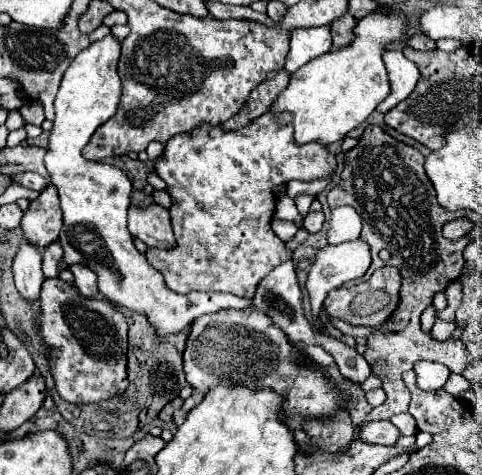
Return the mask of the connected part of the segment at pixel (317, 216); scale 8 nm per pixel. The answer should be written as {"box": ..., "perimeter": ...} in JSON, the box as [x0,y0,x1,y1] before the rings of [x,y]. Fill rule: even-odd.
{"box":[303,212,325,234],"perimeter":[[[309,212],[309,214],[307,214],[307,218],[303,220],[303,226],[313,234],[313,232],[319,232],[319,230],[321,230],[323,222],[325,222],[323,212]]]}

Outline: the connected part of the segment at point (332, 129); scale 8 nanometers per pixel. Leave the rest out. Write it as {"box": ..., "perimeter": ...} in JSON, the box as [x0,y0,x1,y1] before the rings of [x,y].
{"box":[271,6,411,144],"perimeter":[[[391,6],[383,12],[367,14],[361,18],[353,30],[355,38],[349,46],[341,50],[331,50],[295,72],[289,86],[279,94],[277,102],[271,106],[273,112],[291,112],[295,126],[297,144],[319,140],[323,144],[333,144],[343,140],[345,134],[357,128],[377,106],[383,102],[391,84],[387,80],[383,54],[389,44],[403,42],[407,38],[411,22],[405,12],[395,12]]]}

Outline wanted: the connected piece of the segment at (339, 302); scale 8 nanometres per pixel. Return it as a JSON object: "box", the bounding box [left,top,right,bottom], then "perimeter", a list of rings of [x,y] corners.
{"box":[325,266,401,326],"perimeter":[[[383,266],[379,270],[375,270],[371,274],[369,280],[353,286],[353,288],[335,288],[327,294],[325,298],[325,310],[329,312],[329,316],[339,318],[343,322],[349,322],[353,326],[379,326],[387,320],[391,320],[389,316],[395,314],[395,308],[401,300],[401,272],[399,268],[391,268],[391,266]]]}

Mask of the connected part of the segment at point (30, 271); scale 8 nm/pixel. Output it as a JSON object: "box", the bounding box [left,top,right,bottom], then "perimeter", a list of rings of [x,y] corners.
{"box":[13,242,45,302],"perimeter":[[[27,242],[21,244],[13,262],[13,274],[19,294],[27,302],[37,302],[45,276],[41,272],[41,252],[35,246]]]}

